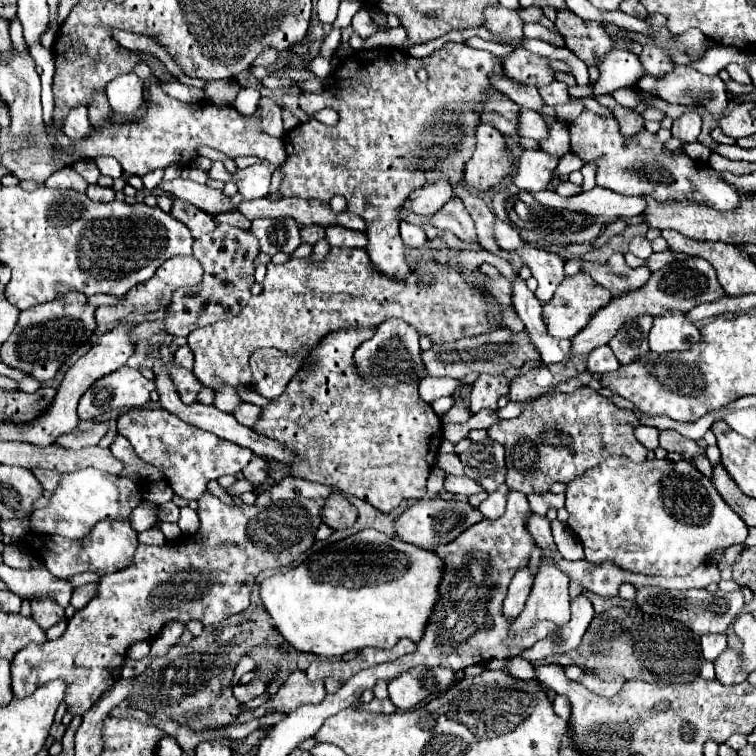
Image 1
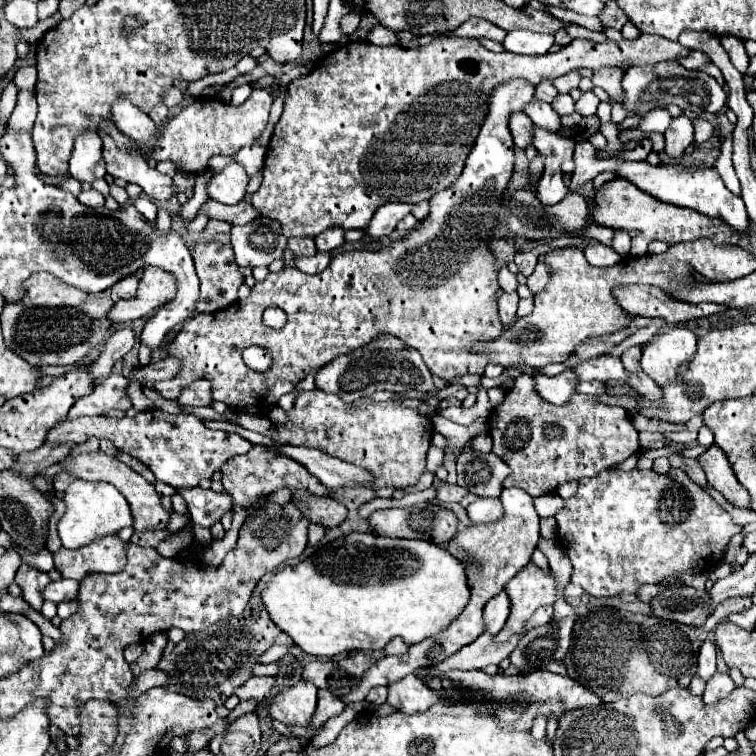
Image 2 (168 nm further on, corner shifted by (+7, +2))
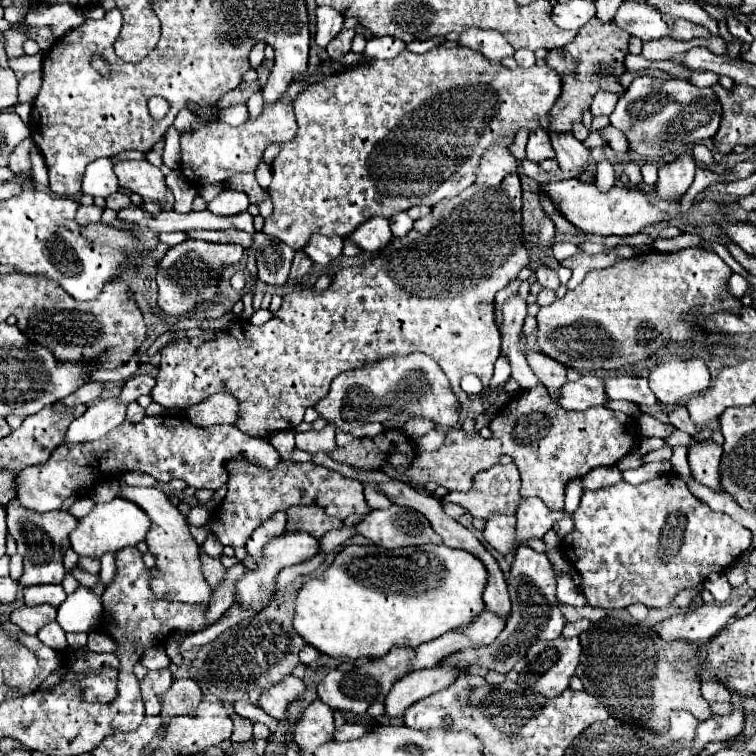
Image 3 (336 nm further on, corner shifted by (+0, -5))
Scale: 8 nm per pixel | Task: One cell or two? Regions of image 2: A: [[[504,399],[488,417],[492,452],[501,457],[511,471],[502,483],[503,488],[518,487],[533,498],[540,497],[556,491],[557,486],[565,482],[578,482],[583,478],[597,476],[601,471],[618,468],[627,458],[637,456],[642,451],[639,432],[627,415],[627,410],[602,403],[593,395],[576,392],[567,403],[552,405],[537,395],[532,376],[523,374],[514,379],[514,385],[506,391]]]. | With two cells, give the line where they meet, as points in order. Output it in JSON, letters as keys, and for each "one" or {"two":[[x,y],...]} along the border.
{"A":"one"}

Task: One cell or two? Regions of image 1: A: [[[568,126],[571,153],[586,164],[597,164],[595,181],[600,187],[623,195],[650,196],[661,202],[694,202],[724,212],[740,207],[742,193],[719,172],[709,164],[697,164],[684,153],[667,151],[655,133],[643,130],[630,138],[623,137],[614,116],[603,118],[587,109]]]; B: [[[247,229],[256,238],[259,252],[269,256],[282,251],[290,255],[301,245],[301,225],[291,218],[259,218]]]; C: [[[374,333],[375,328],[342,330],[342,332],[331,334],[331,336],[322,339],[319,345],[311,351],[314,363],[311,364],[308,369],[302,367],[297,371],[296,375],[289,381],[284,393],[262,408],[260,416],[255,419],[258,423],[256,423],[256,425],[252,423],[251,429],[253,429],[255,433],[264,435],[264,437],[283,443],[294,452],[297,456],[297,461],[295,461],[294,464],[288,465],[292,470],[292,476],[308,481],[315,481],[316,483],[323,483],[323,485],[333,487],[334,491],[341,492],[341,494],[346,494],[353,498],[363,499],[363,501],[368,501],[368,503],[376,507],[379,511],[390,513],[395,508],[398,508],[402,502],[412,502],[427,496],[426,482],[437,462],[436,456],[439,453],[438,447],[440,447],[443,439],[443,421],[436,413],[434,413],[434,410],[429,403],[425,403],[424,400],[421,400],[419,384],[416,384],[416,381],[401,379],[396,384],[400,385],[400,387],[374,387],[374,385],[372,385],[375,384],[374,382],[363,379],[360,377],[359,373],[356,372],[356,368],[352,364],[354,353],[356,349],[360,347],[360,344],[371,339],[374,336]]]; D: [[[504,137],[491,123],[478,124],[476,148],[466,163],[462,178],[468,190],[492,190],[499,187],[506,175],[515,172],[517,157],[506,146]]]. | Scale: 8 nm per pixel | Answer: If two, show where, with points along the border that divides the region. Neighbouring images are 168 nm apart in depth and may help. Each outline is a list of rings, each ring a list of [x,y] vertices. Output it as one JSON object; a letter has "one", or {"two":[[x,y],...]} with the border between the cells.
{"A":"one","B":"one","C":"one","D":"one"}

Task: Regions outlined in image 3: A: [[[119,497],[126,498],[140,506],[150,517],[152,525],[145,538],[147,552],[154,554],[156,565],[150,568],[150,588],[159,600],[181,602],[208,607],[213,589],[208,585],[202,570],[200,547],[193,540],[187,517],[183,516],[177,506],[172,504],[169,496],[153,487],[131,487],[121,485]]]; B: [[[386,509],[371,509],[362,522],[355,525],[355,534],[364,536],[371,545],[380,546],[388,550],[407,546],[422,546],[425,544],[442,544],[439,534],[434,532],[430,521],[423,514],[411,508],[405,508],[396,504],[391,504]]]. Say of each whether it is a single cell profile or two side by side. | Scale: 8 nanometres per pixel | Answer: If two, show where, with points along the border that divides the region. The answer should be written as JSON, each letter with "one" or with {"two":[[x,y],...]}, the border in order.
{"A":"one","B":"one"}

